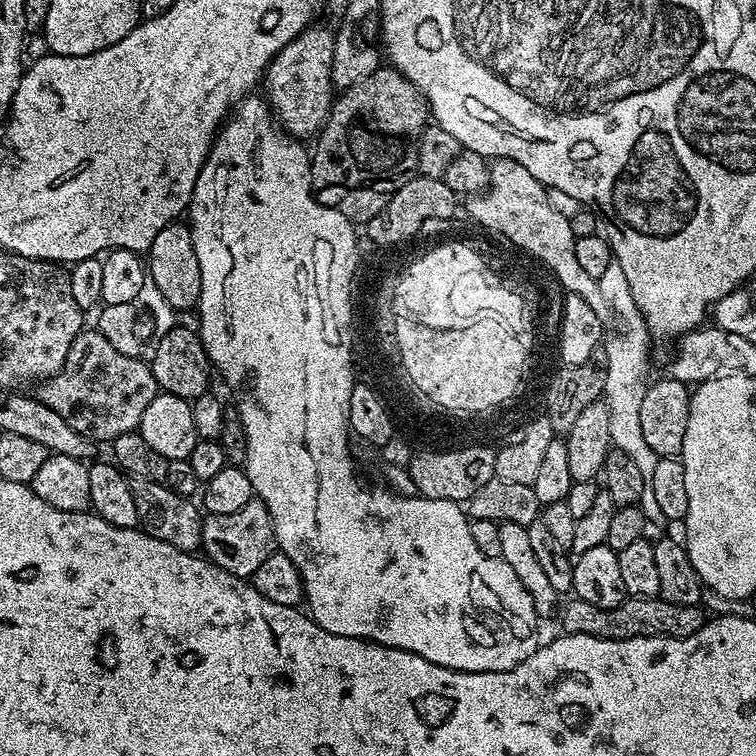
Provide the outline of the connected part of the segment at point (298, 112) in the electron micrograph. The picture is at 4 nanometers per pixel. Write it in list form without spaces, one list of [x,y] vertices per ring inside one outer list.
[[[319,22],[299,32],[272,59],[266,73],[266,99],[281,129],[297,138],[315,137],[328,121],[334,99],[332,67],[334,66],[335,31],[323,28]]]

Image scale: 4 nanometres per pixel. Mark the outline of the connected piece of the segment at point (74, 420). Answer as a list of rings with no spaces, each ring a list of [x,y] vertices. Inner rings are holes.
[[[85,330],[74,338],[74,346],[70,346],[70,354],[66,354],[66,362],[58,374],[48,380],[41,380],[35,385],[34,395],[42,402],[42,406],[50,406],[54,414],[59,414],[78,434],[88,437],[93,442],[105,440],[111,442],[126,432],[135,432],[142,422],[142,414],[146,406],[154,402],[158,394],[156,379],[151,367],[143,364],[140,356],[127,356],[119,350],[114,350],[110,342],[98,330]]]

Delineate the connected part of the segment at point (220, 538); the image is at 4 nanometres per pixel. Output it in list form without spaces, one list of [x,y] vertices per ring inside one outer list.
[[[253,499],[234,514],[205,515],[202,519],[200,548],[203,555],[222,570],[241,578],[251,578],[254,570],[270,558],[276,548],[274,526],[270,522],[270,510],[260,500]]]

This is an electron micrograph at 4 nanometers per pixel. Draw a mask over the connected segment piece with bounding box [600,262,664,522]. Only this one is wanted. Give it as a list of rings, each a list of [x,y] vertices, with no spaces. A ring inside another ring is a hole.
[[[612,263],[607,268],[606,274],[602,274],[600,279],[600,289],[602,298],[608,300],[608,311],[614,317],[616,315],[616,325],[611,325],[610,331],[602,341],[602,347],[606,350],[606,386],[602,403],[610,410],[610,438],[612,448],[622,450],[630,454],[630,459],[638,466],[638,471],[642,473],[642,498],[639,508],[644,512],[645,521],[658,522],[664,520],[662,509],[658,507],[658,502],[654,499],[654,486],[651,484],[654,478],[654,466],[657,456],[654,450],[646,443],[646,437],[642,434],[642,421],[638,415],[638,410],[642,410],[642,398],[644,391],[648,389],[649,379],[644,378],[648,372],[648,340],[650,333],[648,323],[644,320],[642,310],[638,302],[634,302],[634,293],[630,290],[630,282],[626,282],[626,274],[622,266]]]

